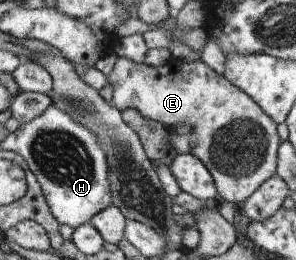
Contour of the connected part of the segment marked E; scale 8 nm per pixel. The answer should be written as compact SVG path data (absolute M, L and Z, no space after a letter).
M118 57L113 73L107 79L113 88L114 106L120 112L133 108L144 118L166 127L191 126L191 154L200 159L212 173L218 189L217 202L242 206L266 181L276 176L280 147L276 122L246 93L201 60L188 62L172 57L164 66L148 66Z

